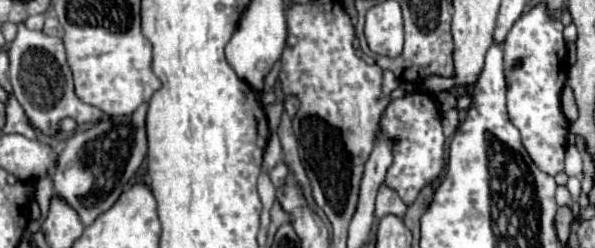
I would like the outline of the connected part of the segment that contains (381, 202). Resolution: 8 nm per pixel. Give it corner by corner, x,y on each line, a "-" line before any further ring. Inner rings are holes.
382,185
378,189
378,197
376,197
376,217
382,219
386,215
398,215
402,219
404,213
406,213
406,205
396,195
396,191
392,191
386,185

